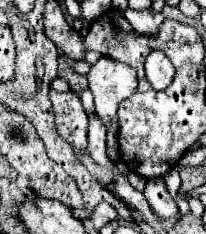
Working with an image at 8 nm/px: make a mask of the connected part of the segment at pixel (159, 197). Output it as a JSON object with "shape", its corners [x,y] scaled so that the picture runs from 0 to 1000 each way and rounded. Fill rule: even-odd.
{"shape":[[[791,761],[718,769],[694,825],[762,923],[825,932],[864,910],[864,885],[816,825]]]}

